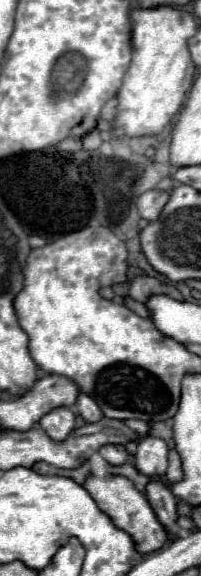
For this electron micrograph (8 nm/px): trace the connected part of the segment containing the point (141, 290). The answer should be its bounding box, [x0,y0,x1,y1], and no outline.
[129,275,183,303]

